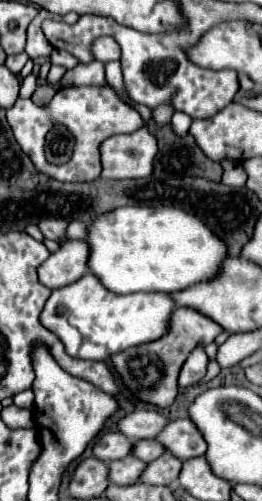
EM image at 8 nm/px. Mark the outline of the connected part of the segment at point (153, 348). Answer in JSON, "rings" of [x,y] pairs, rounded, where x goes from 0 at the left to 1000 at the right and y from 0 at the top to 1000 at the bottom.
{"rings":[[[679,613],[656,621],[641,641],[641,665],[611,673],[611,681],[573,681],[550,689],[519,689],[519,697],[481,697],[473,705],[443,705],[420,713],[435,745],[458,752],[466,772],[481,772],[527,800],[595,808],[611,816],[641,816],[679,788],[679,745],[748,689],[809,685],[855,657],[809,637],[763,629],[740,617]]]}

